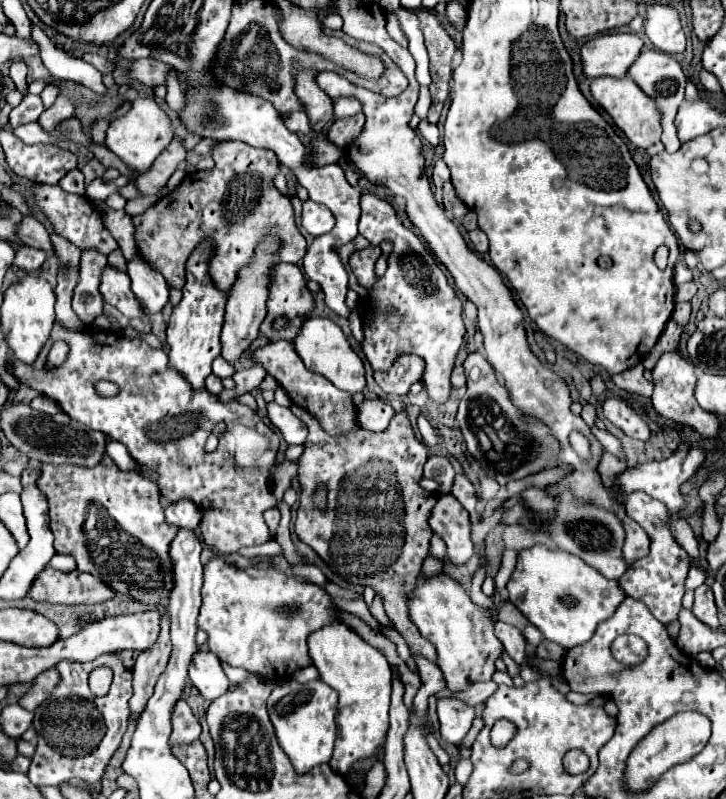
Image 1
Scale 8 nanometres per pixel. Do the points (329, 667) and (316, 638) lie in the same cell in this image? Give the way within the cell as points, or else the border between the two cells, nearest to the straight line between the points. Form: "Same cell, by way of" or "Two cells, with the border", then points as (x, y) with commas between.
Same cell, by way of (328, 651)

